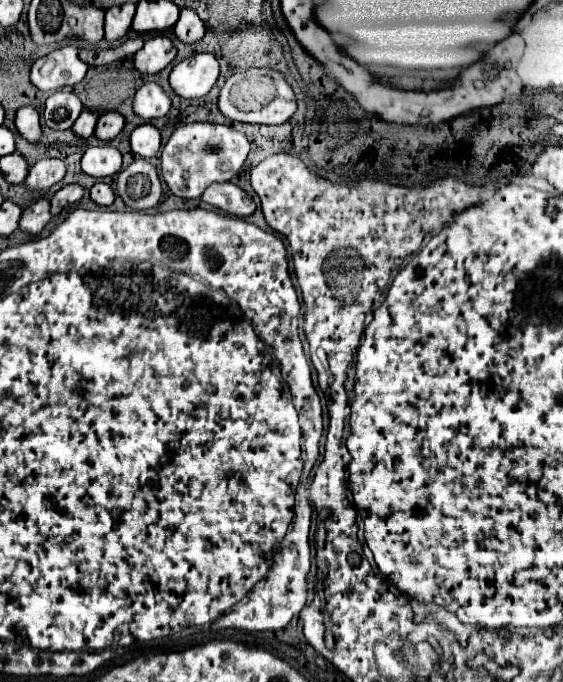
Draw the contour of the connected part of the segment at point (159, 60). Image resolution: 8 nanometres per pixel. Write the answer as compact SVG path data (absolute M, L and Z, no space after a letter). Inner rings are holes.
M155 35L151 39L145 41L143 49L137 51L135 55L135 69L141 73L159 73L161 69L165 69L177 55L177 49L173 45L173 41L165 35Z

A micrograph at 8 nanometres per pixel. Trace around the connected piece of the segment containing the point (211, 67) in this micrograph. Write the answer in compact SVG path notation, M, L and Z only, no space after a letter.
M195 53L177 63L169 75L169 83L177 95L197 99L207 95L219 77L219 61L211 53Z

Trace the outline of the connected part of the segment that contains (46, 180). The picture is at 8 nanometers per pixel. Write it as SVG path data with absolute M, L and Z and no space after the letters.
M41 159L29 169L25 185L29 189L49 189L53 183L65 177L65 161L63 159Z

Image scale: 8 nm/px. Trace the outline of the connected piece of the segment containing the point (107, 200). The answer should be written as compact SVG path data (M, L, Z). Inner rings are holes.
M97 181L97 183L91 187L89 195L91 195L91 199L93 199L97 205L111 205L111 203L115 201L115 191L113 191L113 187L111 187L109 183L105 183L105 181Z

